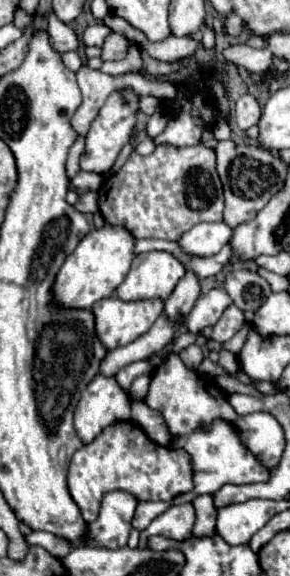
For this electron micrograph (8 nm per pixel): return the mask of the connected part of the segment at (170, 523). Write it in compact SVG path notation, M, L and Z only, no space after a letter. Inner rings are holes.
M181 503L181 505L171 505L165 513L161 513L153 523L141 531L139 547L147 547L147 539L151 535L161 535L167 539L189 539L191 529L195 523L195 507L193 503Z

